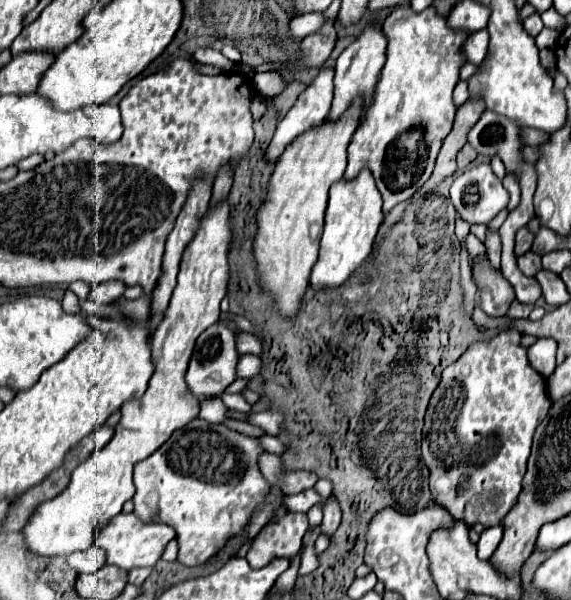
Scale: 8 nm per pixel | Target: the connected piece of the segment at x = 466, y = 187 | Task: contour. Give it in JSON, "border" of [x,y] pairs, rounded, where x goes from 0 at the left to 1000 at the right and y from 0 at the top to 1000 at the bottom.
{"border":[[[844,272],[813,285],[788,312],[788,332],[813,368],[823,375],[855,375],[890,342],[890,318],[862,288],[858,275]]]}

